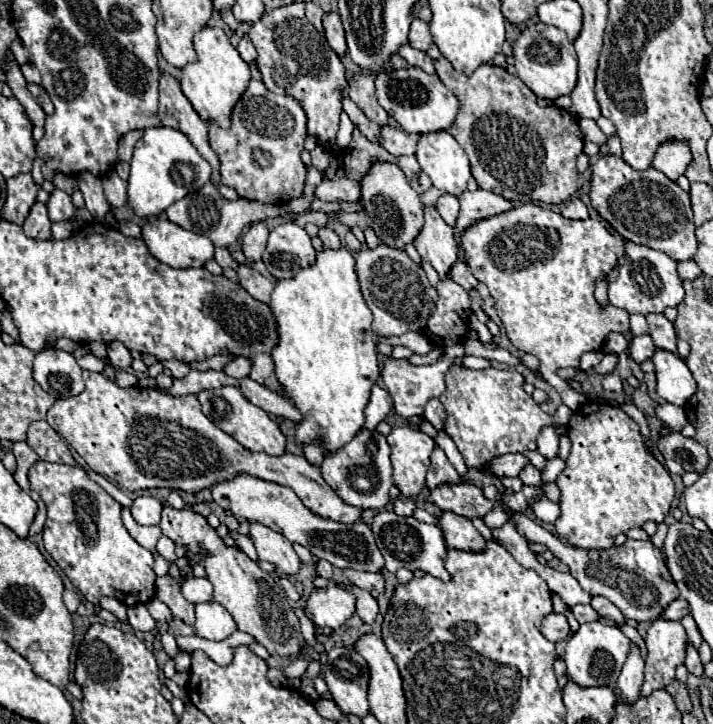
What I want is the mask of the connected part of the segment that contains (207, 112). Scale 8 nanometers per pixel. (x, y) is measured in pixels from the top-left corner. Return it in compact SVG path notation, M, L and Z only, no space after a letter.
M204 26L194 36L194 50L198 60L182 68L180 86L184 96L190 100L194 110L202 120L216 120L222 128L230 126L230 112L238 98L244 94L250 82L250 66L242 60L238 50L230 44L226 32L222 28Z

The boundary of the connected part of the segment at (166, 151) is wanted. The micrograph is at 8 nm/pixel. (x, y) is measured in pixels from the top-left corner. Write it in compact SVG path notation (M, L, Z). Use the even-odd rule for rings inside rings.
M152 126L144 130L144 136L134 146L128 178L128 202L140 218L156 216L170 204L182 200L188 192L200 190L212 178L212 166L196 152L194 144L178 128Z

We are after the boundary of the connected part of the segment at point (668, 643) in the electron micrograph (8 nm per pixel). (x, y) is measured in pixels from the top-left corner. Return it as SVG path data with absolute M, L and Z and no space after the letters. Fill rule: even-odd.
M656 620L648 628L644 642L648 654L642 696L648 696L658 688L666 688L674 680L676 666L684 664L686 632L680 622Z

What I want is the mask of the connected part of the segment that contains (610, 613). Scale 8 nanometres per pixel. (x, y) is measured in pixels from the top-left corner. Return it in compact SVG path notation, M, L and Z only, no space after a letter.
M592 596L590 606L592 606L600 616L604 616L604 618L610 618L610 620L614 620L614 622L618 622L618 624L624 622L622 612L620 612L608 598L604 598L604 596Z

